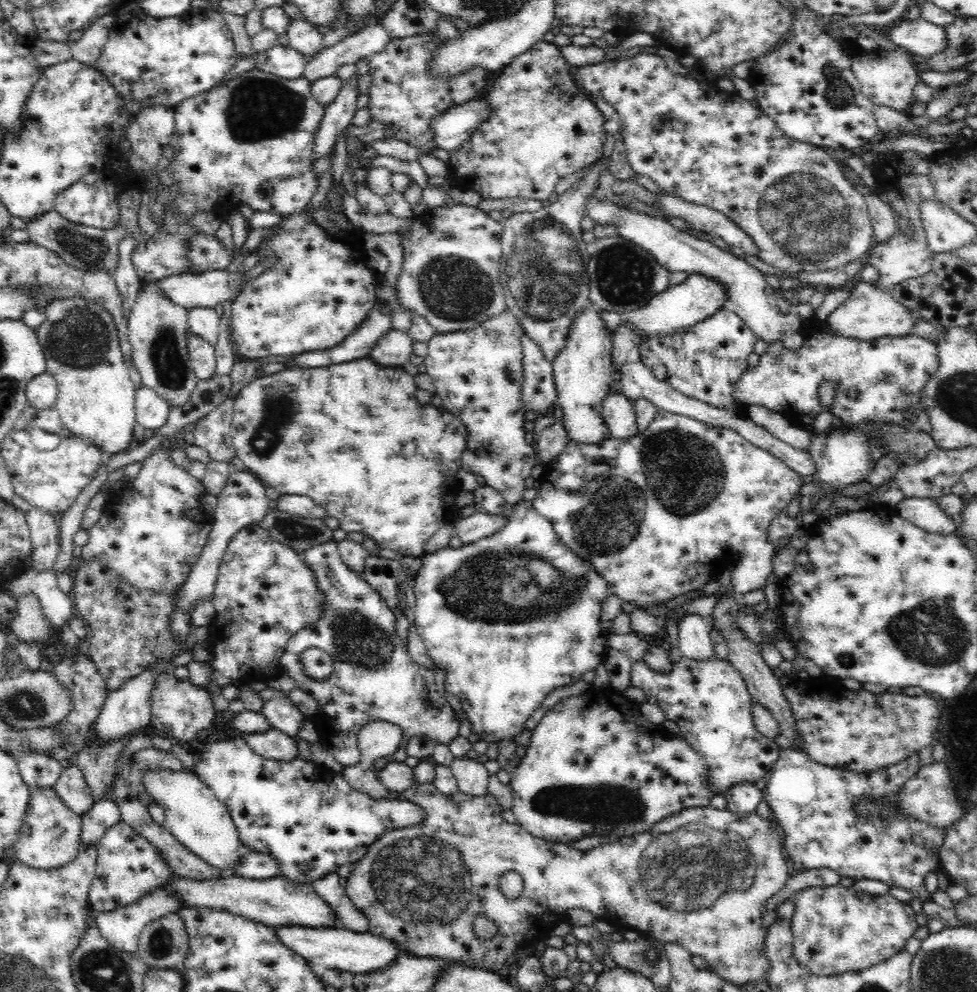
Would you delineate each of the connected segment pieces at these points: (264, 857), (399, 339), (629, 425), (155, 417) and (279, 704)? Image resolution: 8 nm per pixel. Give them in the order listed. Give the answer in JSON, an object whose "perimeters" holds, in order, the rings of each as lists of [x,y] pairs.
{"perimeters":[[[[248,850],[239,860],[239,863],[238,866],[232,868],[232,874],[236,877],[254,881],[280,877],[280,865],[274,856],[266,853],[255,853]]],[[[392,329],[374,344],[368,358],[382,367],[404,367],[409,364],[408,360],[413,354],[413,343],[407,333]]],[[[611,391],[604,397],[601,415],[610,437],[630,438],[639,433],[636,428],[633,401],[619,391]]],[[[141,385],[135,393],[135,421],[144,430],[156,430],[167,419],[170,406],[157,397],[154,390]]],[[[276,695],[265,700],[259,710],[271,730],[284,733],[295,739],[298,729],[306,719],[286,695]]]]}

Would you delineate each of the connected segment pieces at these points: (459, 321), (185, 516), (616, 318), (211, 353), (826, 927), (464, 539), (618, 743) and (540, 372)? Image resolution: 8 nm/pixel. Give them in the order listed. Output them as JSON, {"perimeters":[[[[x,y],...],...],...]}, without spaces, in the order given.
{"perimeters":[[[[456,204],[451,208],[446,205],[429,207],[426,212],[417,215],[412,220],[411,230],[408,232],[407,240],[402,244],[402,247],[404,247],[404,258],[401,272],[397,280],[397,292],[399,292],[399,298],[401,298],[403,306],[412,311],[413,314],[426,318],[426,320],[430,322],[431,328],[436,329],[436,332],[438,333],[450,333],[473,329],[475,326],[481,325],[485,320],[492,318],[495,314],[501,313],[502,310],[507,308],[505,294],[503,293],[503,286],[499,275],[499,262],[502,252],[502,229],[502,222],[496,222],[493,218],[489,217],[488,213],[479,209],[478,206],[470,207],[463,204]]],[[[174,437],[162,442],[162,446],[142,462],[141,471],[134,480],[122,486],[117,493],[108,493],[105,509],[98,522],[87,530],[89,537],[81,554],[81,559],[86,562],[106,563],[106,567],[112,567],[112,571],[139,590],[150,590],[157,594],[177,594],[180,591],[208,542],[215,519],[208,516],[201,506],[200,498],[207,494],[206,485],[170,461],[169,450],[173,448],[173,442]]],[[[700,273],[690,274],[683,282],[672,285],[651,299],[652,302],[639,307],[638,310],[620,313],[601,310],[600,317],[604,319],[606,329],[609,331],[613,331],[622,321],[632,321],[640,328],[642,334],[652,334],[652,336],[648,336],[650,338],[670,336],[678,330],[686,330],[710,315],[716,314],[722,307],[728,306],[726,288],[723,288],[722,284],[718,284],[718,281],[711,280],[710,277],[702,276]]],[[[188,330],[185,338],[190,366],[199,380],[209,379],[215,373],[215,346]]],[[[838,884],[834,886],[809,886],[793,891],[790,900],[794,905],[791,926],[794,937],[794,954],[814,970],[814,974],[842,974],[842,970],[863,970],[890,959],[904,951],[914,930],[919,926],[909,903],[896,899],[890,893],[871,895]]],[[[476,511],[471,516],[457,519],[452,534],[458,536],[460,542],[466,546],[471,542],[478,542],[481,538],[489,537],[494,531],[502,530],[502,513],[490,514],[486,511]]],[[[594,690],[580,698],[562,700],[542,718],[527,753],[514,769],[511,807],[517,823],[534,838],[570,845],[590,836],[611,835],[612,841],[647,831],[672,812],[705,807],[712,800],[706,762],[684,740],[671,738],[654,726],[617,690]]],[[[522,331],[521,345],[524,355],[524,387],[522,403],[528,410],[538,410],[542,414],[550,413],[552,404],[557,400],[556,384],[553,379],[553,362],[546,360],[546,355],[536,341]]]]}

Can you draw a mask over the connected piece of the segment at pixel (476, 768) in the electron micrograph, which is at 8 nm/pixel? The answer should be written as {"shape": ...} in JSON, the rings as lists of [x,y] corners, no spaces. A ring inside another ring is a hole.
{"shape":[[[466,756],[456,757],[449,764],[449,769],[457,780],[459,792],[470,796],[480,796],[488,791],[489,774],[484,763]]]}

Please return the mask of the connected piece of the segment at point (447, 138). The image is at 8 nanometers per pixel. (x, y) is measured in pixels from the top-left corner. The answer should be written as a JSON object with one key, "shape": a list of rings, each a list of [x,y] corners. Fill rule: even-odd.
{"shape":[[[479,99],[444,110],[431,122],[431,132],[435,136],[438,150],[454,152],[462,146],[472,132],[484,120],[488,120],[488,107]]]}

